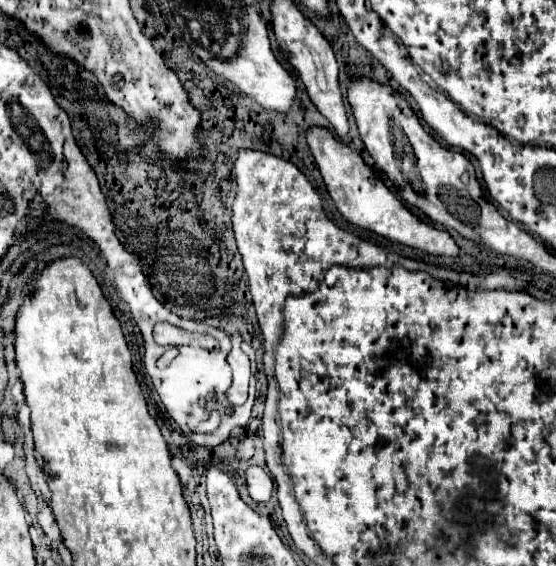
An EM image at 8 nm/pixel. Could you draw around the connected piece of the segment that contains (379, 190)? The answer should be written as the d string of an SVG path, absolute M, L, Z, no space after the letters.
M311 126L307 130L307 144L311 148L313 160L321 170L321 176L325 180L327 192L331 196L331 200L335 202L339 214L355 224L361 226L365 230L377 232L393 242L411 246L411 248L419 248L427 254L433 256L457 256L459 254L459 246L455 244L455 240L451 238L451 234L447 230L441 228L433 228L431 224L419 220L377 176L375 172L363 162L363 158L351 150L349 146L341 144L327 128L321 126Z

